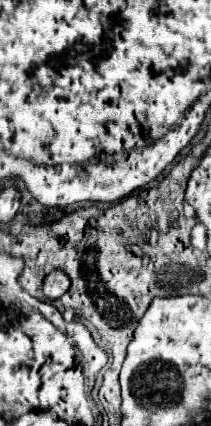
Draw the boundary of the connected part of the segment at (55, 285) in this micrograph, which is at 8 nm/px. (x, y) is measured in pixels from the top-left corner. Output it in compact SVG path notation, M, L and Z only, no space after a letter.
M53 270L43 280L43 294L45 294L45 298L55 300L67 292L69 284L71 284L69 278L61 270Z

